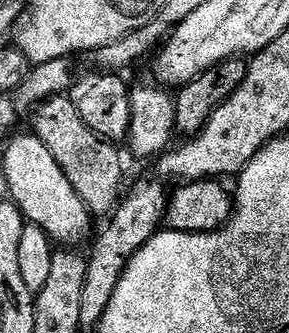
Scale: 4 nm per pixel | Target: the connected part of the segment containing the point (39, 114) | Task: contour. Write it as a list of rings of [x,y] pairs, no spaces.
[[[71,97],[48,99],[36,107],[31,118],[31,133],[38,140],[42,140],[42,144],[46,144],[50,151],[50,156],[58,160],[58,168],[66,172],[66,180],[70,180],[74,192],[78,194],[88,213],[93,216],[111,215],[119,206],[122,191],[125,189],[124,162],[116,151],[119,149],[104,138],[99,138],[90,128],[86,128],[86,120],[78,116],[78,108],[74,108]]]

